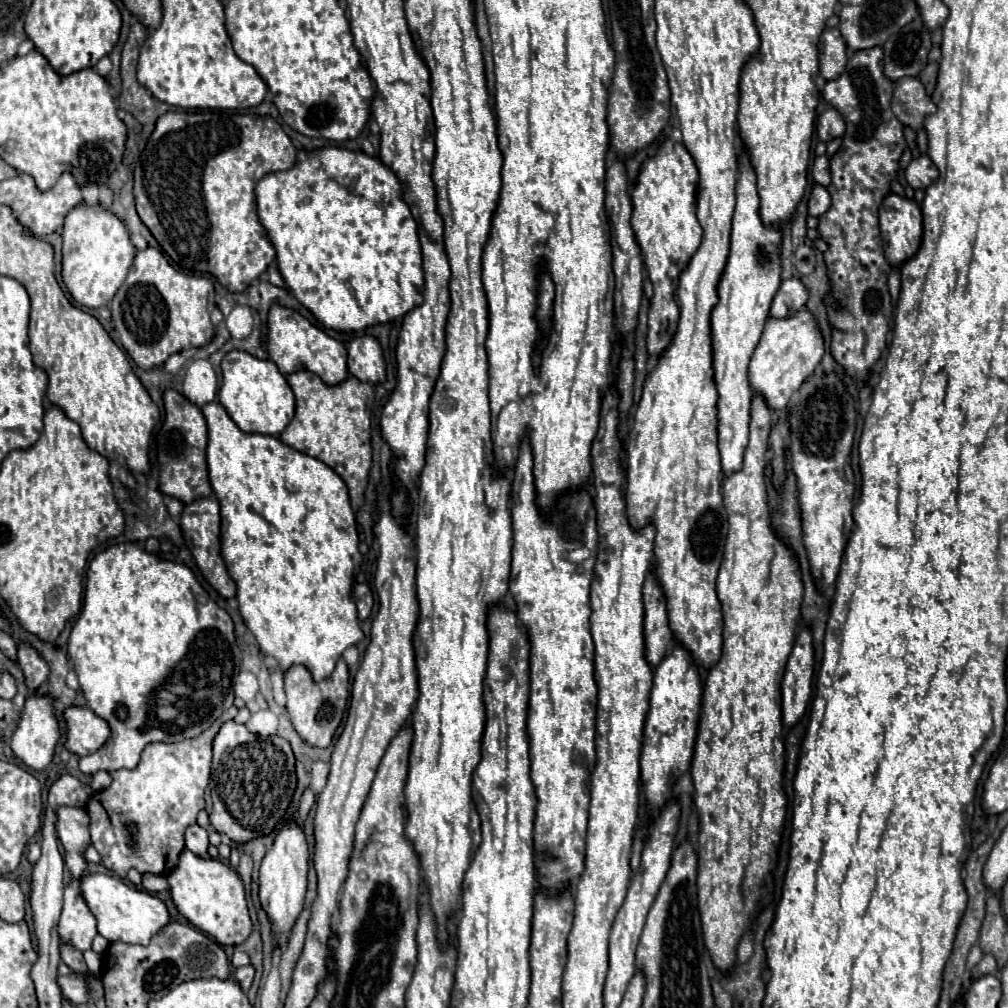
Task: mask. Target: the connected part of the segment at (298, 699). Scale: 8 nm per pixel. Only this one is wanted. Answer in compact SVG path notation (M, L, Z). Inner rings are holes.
M340 658L336 664L336 670L330 674L330 678L322 680L322 682L314 682L310 672L306 668L290 668L284 674L284 684L286 684L286 710L290 716L290 722L294 726L294 730L298 732L298 736L308 742L310 746L316 748L328 748L332 744L334 732L338 730L344 712L346 712L346 704L348 704L348 686L350 686L350 676L348 676L348 666L346 662Z

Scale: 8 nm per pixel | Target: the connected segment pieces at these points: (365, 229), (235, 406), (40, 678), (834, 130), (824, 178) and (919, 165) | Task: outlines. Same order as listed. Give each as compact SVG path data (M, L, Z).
M320 148L316 152L308 154L306 162L296 162L286 172L272 172L266 174L258 186L256 186L256 202L258 202L258 220L266 228L266 234L276 250L278 270L288 286L288 290L296 296L296 300L312 312L312 316L326 328L338 330L338 332L360 332L368 326L376 324L388 324L396 318L402 318L406 312L422 304L424 294L424 274L422 274L422 256L420 256L420 242L418 242L418 228L416 220L412 218L412 212L408 204L404 204L402 192L400 192L400 180L396 174L384 166L378 158L366 156L364 152L350 152L344 148Z
M228 352L222 360L222 386L218 404L224 406L234 424L246 434L280 436L294 416L294 394L284 374L272 360L258 360L248 352Z
M18 644L18 664L26 678L26 688L36 690L48 676L48 664L38 656L30 644Z
M828 108L824 114L818 116L816 134L822 142L830 142L834 138L840 138L844 134L844 120L840 120L840 114L834 108Z
M818 156L818 158L814 160L812 178L814 178L814 182L820 184L820 186L828 186L828 184L830 184L830 168L828 168L828 158L826 158L826 156Z
M920 156L906 168L906 180L912 188L928 188L932 182L938 180L938 168L928 156Z

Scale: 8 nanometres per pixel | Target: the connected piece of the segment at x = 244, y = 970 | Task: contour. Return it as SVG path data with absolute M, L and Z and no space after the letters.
M248 964L248 966L242 966L242 968L234 970L232 980L234 980L244 992L248 992L248 988L250 988L250 984L252 984L252 980L254 980L254 968Z

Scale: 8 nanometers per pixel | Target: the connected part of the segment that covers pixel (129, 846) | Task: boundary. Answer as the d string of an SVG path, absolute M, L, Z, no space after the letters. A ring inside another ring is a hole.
M228 708L208 732L202 732L196 740L182 740L176 744L148 744L142 750L142 758L134 770L114 770L110 772L112 782L108 788L94 792L90 798L86 812L90 816L90 840L92 846L100 854L100 864L114 872L120 878L126 878L130 868L136 868L140 874L160 874L168 876L176 866L184 846L184 830L196 822L198 812L204 808L204 792L210 782L210 760L212 760L212 740L218 734L220 726L236 716L238 708ZM128 826L136 828L136 834L128 830Z

